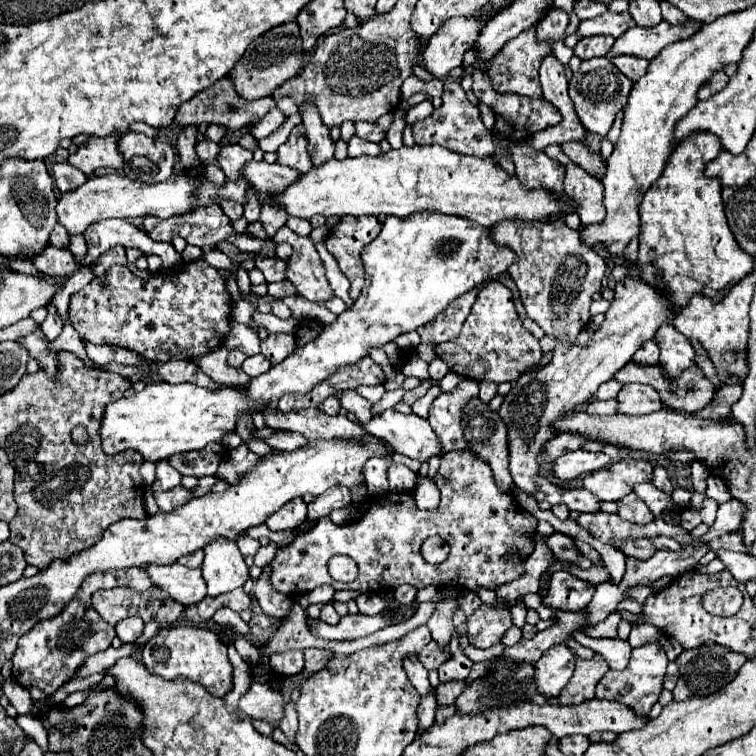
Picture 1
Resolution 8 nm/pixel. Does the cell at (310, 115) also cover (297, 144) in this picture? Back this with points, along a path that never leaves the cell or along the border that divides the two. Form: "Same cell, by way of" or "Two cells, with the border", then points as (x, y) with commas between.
Two cells, with the border (302, 125), (305, 127), (305, 134), (308, 140), (309, 154), (311, 155), (314, 167)

